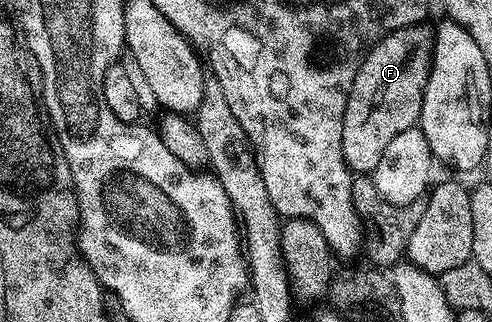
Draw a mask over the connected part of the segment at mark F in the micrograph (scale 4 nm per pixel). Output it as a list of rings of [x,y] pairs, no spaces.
[[[427,23],[394,30],[364,56],[342,118],[342,154],[353,174],[371,174],[382,159],[382,150],[402,130],[417,127],[428,74],[432,69],[433,29]]]

